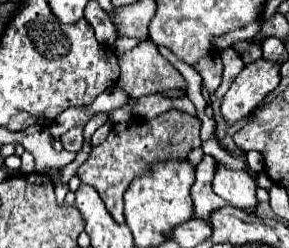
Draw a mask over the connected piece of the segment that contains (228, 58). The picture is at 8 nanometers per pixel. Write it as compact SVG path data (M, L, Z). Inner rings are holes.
M227 49L227 51L223 51L223 53L221 53L221 59L223 59L225 69L223 69L223 83L221 83L219 89L215 91L215 97L217 97L219 101L225 97L227 89L231 87L231 81L235 81L235 77L237 77L237 73L241 73L241 69L245 67L243 61L241 61L241 57L237 55L235 49Z

